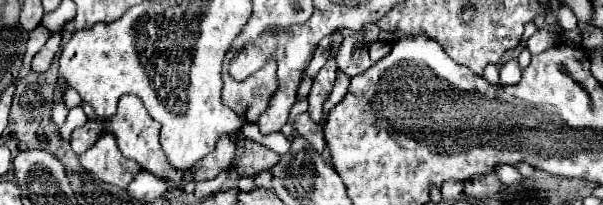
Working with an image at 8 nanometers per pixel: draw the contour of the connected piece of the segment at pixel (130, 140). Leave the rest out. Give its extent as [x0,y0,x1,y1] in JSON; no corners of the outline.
[106,96,182,188]

